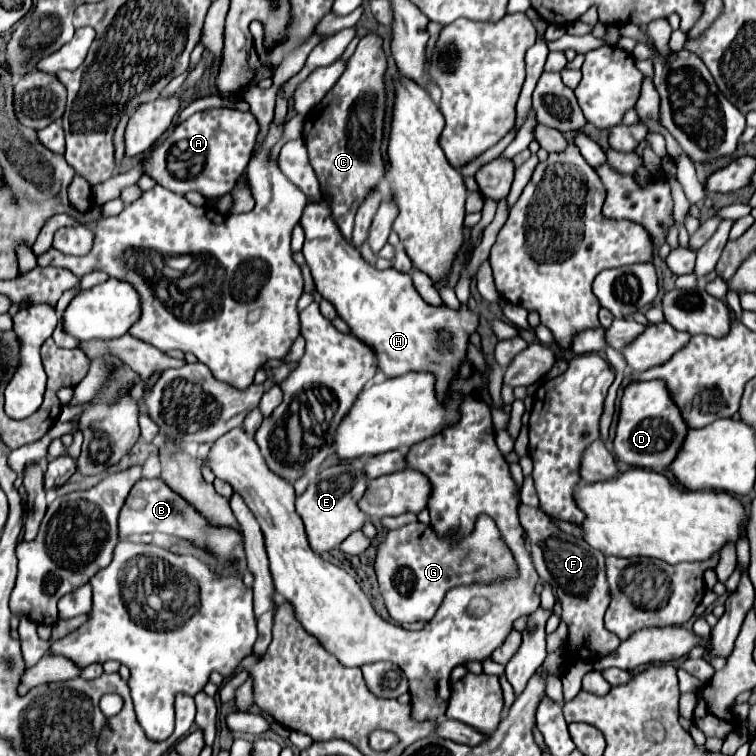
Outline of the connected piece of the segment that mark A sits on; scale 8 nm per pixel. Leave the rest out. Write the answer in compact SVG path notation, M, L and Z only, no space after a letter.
M209 108L195 112L191 118L175 126L145 164L145 170L157 184L171 192L187 194L191 190L205 198L225 196L233 190L237 178L245 172L259 124L251 112L239 112L229 108Z

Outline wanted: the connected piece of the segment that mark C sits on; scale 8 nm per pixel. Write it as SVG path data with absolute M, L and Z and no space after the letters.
M375 32L359 40L355 54L345 64L345 72L325 98L307 114L303 124L309 162L317 174L321 194L329 200L331 216L347 242L351 242L353 218L361 200L379 184L385 172L381 142L383 118L387 112L383 82L387 60L381 44L383 40Z

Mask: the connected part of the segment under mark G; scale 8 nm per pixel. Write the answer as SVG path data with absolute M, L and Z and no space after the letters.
M481 514L481 518L477 518L473 534L469 534L461 546L451 548L445 538L437 538L433 534L433 528L421 522L389 530L385 540L377 546L373 566L385 608L397 624L417 620L429 622L441 606L447 590L453 586L511 580L513 574L517 574L517 566L513 566L513 554L509 554L509 548L505 542L501 542L501 532L487 514Z

